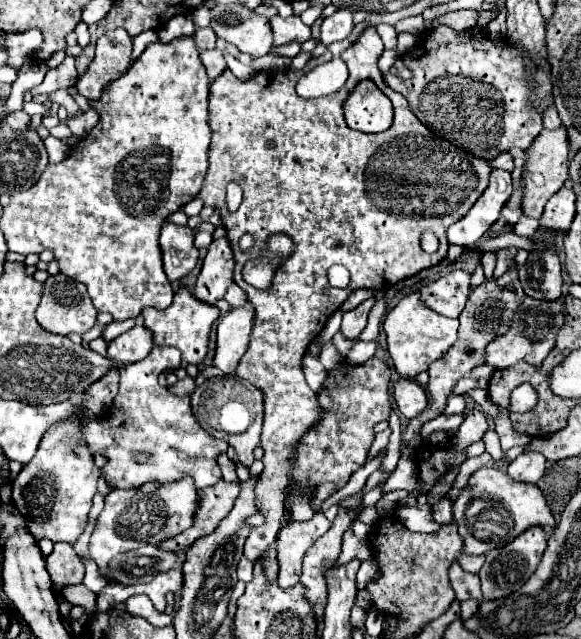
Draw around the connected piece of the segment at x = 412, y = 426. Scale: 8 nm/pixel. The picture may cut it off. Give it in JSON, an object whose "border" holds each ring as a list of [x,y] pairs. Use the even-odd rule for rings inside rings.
{"border":[[[488,280],[484,284],[480,284],[468,298],[466,302],[466,308],[462,310],[462,314],[458,316],[460,320],[460,328],[458,328],[458,340],[452,344],[452,348],[446,352],[446,356],[442,356],[440,360],[436,360],[434,364],[430,364],[428,368],[428,384],[426,384],[426,392],[428,392],[428,398],[430,398],[430,404],[426,408],[426,412],[422,412],[420,416],[408,420],[408,426],[406,430],[402,432],[402,444],[410,446],[414,442],[414,446],[422,444],[422,438],[420,438],[420,430],[426,422],[430,422],[432,418],[440,416],[444,412],[444,406],[446,406],[446,398],[452,394],[452,386],[464,378],[466,374],[470,374],[472,368],[480,366],[486,356],[484,356],[484,348],[498,336],[498,334],[504,334],[510,326],[510,320],[512,320],[512,314],[518,310],[520,302],[516,300],[516,294],[510,292],[510,290],[500,290],[496,280]]]}

